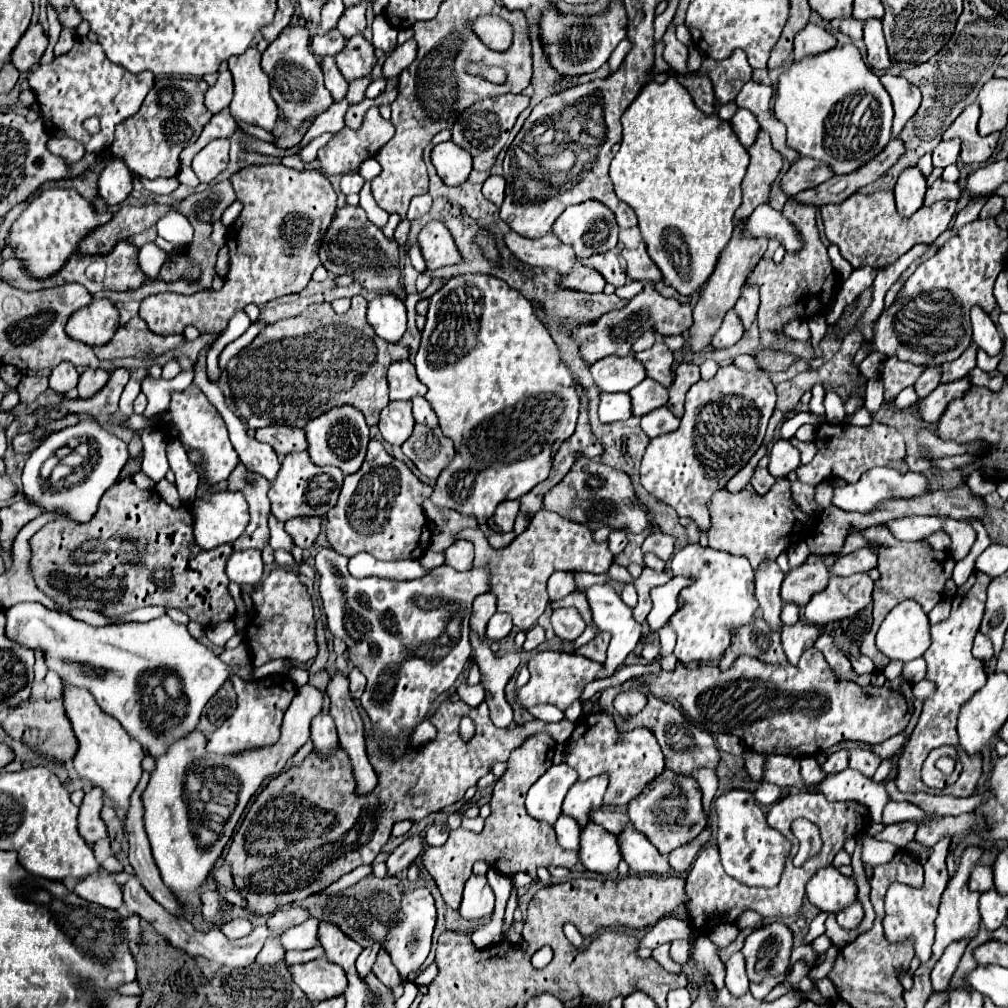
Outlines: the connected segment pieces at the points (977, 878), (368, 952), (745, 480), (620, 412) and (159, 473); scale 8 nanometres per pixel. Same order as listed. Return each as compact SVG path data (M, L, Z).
M976 865L972 875L970 875L970 889L972 891L978 891L978 893L984 893L984 891L990 891L994 887L994 881L992 881L992 867L988 865Z
M380 945L366 947L366 949L360 953L360 957L356 959L356 969L358 969L358 975L360 975L362 979L366 979L366 977L372 973L374 959L376 959L376 955L378 955L378 949L380 949Z
M760 449L752 459L750 459L750 463L738 473L738 475L734 475L734 479L730 479L730 483L726 485L726 489L730 491L730 493L738 493L738 491L742 491L748 483L750 483L750 479L752 479L752 475L754 475L754 471L756 471L756 467L758 467L758 459L764 455L764 449Z
M602 393L600 395L598 417L600 417L602 423L630 419L632 417L630 395L628 393Z
M153 428L144 429L140 438L144 453L142 471L150 479L160 481L166 475L166 471L170 469L168 459L166 459L167 438L163 432Z

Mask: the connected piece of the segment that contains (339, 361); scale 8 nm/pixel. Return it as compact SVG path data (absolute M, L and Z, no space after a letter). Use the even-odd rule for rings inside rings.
M326 301L310 305L298 317L282 319L278 323L268 325L264 331L256 335L256 339L248 347L244 347L236 357L230 359L226 371L228 385L232 389L232 401L240 415L248 421L250 429L270 425L288 425L304 429L310 419L316 419L318 415L342 405L352 405L358 411L362 411L370 427L378 423L380 411L390 403L386 371L390 363L396 363L398 359L410 359L412 355L416 355L422 333L418 331L418 327L410 327L402 343L390 345L378 335L374 335L374 329L366 323L366 315L330 315L330 313L336 311Z

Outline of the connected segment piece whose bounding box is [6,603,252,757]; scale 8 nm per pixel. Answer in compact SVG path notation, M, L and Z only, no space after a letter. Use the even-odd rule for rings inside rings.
M18 603L18 605L12 605L10 609L6 609L6 637L14 643L20 643L32 651L40 651L44 655L44 661L46 661L46 667L56 671L60 675L62 681L74 685L74 687L86 687L96 703L102 707L104 713L116 717L122 727L142 743L144 751L152 757L158 757L158 755L164 755L168 751L170 745L174 745L174 741L178 739L184 739L190 731L196 729L198 725L198 719L200 715L184 715L182 721L178 725L166 725L166 721L162 723L154 723L154 715L140 715L140 707L144 709L148 705L148 699L146 699L146 691L144 691L144 683L142 683L142 677L144 675L150 675L158 669L164 669L164 671L176 671L176 675L180 677L182 685L184 685L184 695L188 697L188 703L194 703L196 699L200 699L202 703L202 709L204 705L208 703L208 699L220 689L220 685L232 675L240 675L242 679L250 679L250 673L252 669L230 669L226 667L218 655L214 655L206 645L202 645L200 641L196 641L188 629L184 625L178 625L174 623L168 615L162 615L158 619L152 619L148 623L110 623L110 625L102 625L102 627L94 627L94 625L88 625L84 621L78 621L74 619L72 615L68 613L60 613L56 609L48 609L44 607L42 603ZM82 665L92 665L94 667L94 675L84 675L82 673Z

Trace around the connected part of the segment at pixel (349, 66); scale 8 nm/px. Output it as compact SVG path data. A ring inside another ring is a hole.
M354 35L352 39L348 39L346 47L336 57L336 63L348 81L362 79L370 75L370 71L376 65L374 47L362 35Z

